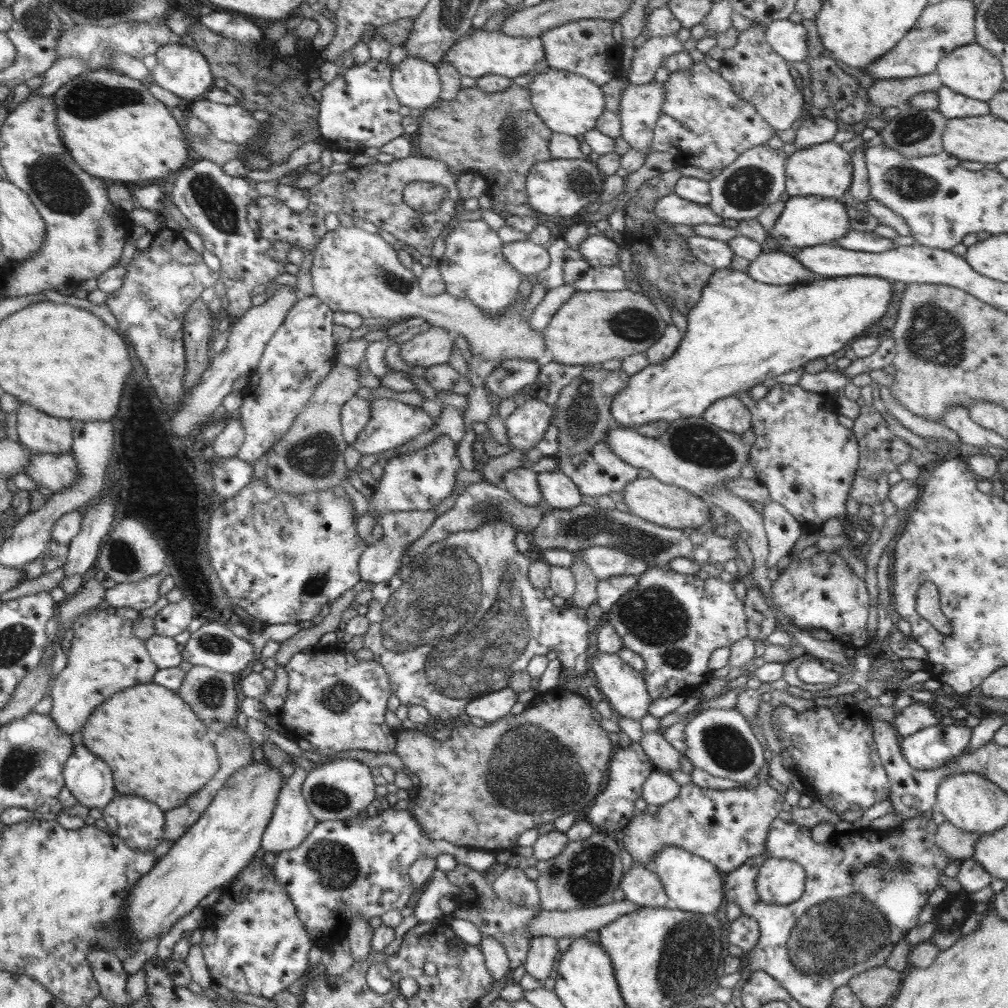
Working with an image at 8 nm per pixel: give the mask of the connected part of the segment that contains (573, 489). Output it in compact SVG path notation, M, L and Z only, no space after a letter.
M559 470L537 474L543 501L554 509L572 509L583 502L581 491Z

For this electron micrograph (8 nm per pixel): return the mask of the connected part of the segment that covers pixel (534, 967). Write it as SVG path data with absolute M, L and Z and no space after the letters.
M537 936L529 942L526 973L540 982L549 978L554 962L558 959L558 940L550 936Z

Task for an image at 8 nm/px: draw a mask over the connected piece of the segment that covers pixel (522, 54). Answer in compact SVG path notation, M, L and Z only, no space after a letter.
M477 29L473 35L461 37L453 48L443 57L443 61L452 63L461 75L475 79L488 74L500 75L509 79L530 72L538 62L545 60L545 49L542 38L519 37L511 38L502 32L492 32Z

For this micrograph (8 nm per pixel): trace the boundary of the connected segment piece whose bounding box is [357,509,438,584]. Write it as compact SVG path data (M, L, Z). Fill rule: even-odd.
M434 510L388 512L381 517L380 526L384 529L384 537L381 540L372 540L364 549L358 563L359 576L363 581L378 584L390 580L403 566L401 558L406 555L406 549L410 543L415 542L430 528L431 523L437 518Z

